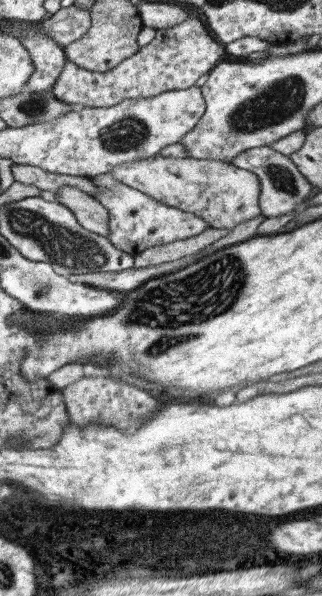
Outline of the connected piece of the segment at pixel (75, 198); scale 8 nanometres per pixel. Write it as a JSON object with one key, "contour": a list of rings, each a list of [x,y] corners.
{"contour":[[[63,185],[55,191],[53,198],[70,210],[82,229],[108,237],[108,212],[94,197],[77,187]]]}

